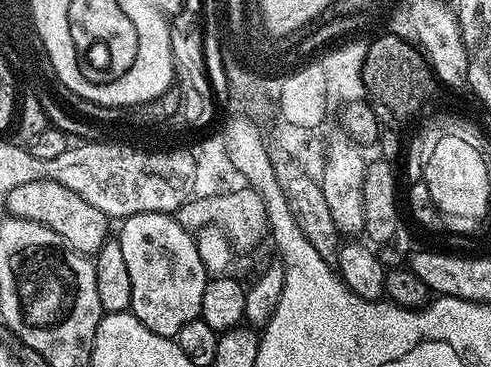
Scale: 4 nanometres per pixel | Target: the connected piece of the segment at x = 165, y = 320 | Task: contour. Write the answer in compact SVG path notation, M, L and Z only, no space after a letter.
M139 212L120 223L119 241L123 257L127 259L127 272L131 272L131 300L129 310L140 322L147 324L151 332L164 338L176 339L183 324L201 317L204 286L207 271L199 256L196 237L181 224L173 214L159 212Z

